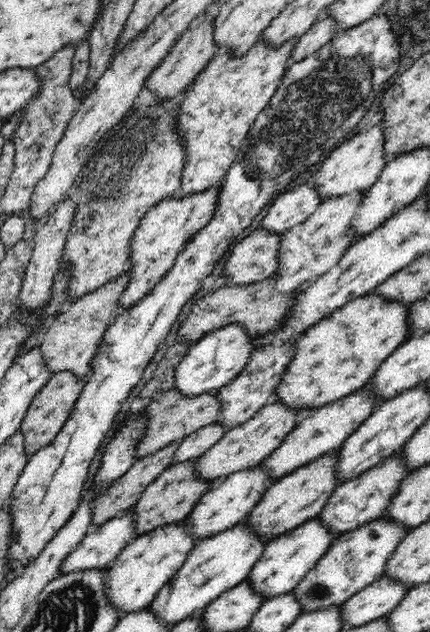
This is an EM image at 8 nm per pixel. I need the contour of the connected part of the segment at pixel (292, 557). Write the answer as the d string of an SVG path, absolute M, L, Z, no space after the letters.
M319 516L305 521L302 525L278 535L266 544L265 552L249 573L249 581L254 584L256 592L260 592L262 598L266 600L292 592L329 550L330 544L336 537L338 537L337 533L333 533Z

